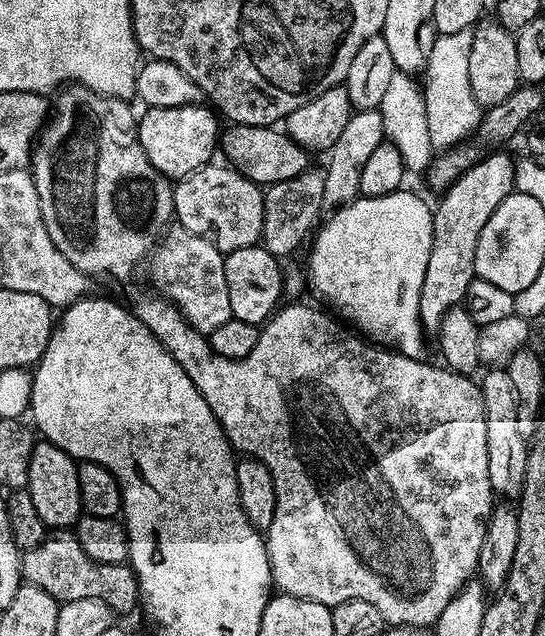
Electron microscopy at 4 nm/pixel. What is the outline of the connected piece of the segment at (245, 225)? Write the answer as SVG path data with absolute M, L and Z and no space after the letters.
M206 165L180 180L173 189L173 215L190 235L208 239L223 253L252 247L261 239L265 196L262 188L228 165Z

